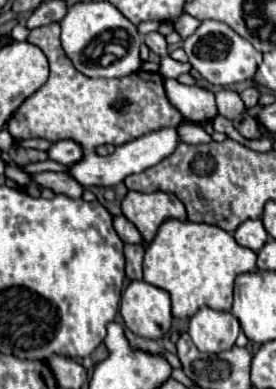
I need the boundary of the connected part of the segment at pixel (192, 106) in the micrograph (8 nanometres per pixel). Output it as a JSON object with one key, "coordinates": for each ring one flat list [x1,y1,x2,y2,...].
{"coordinates":[[174,78,164,80,164,86,168,100,182,112,184,120,190,120,194,124,206,124,218,114,214,94,210,90,200,86,184,86]]}

